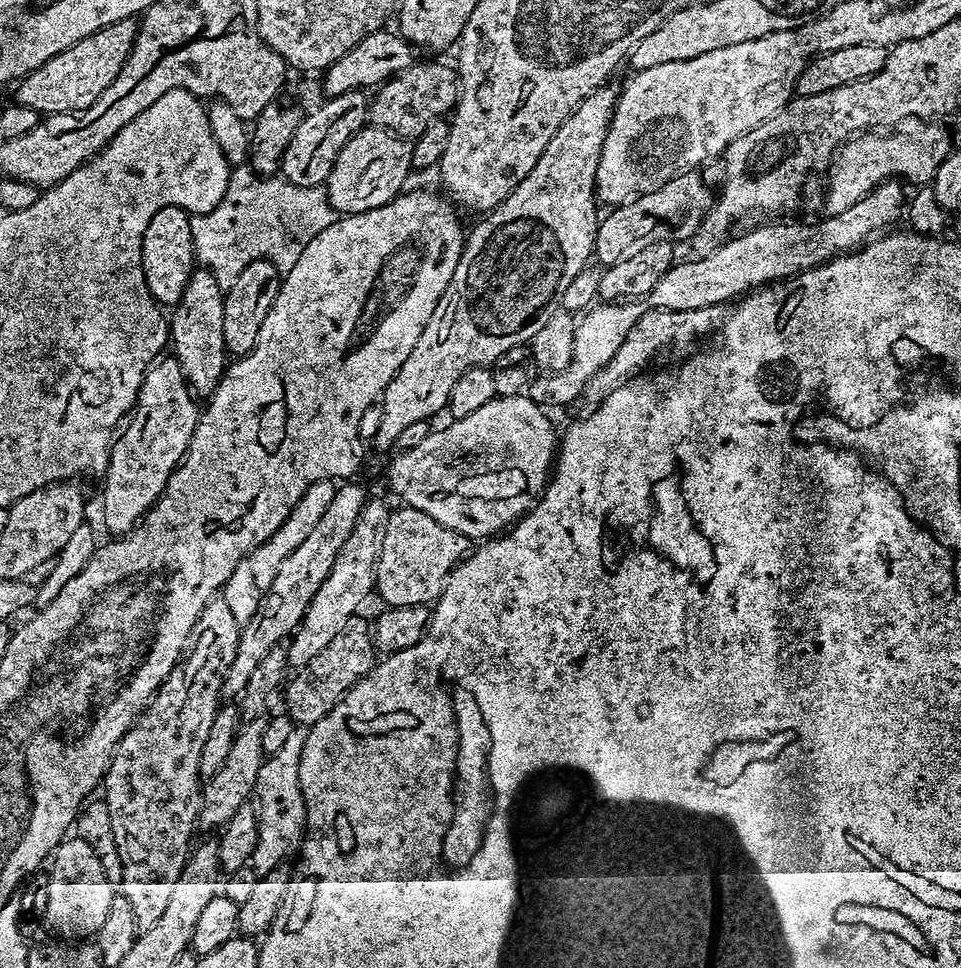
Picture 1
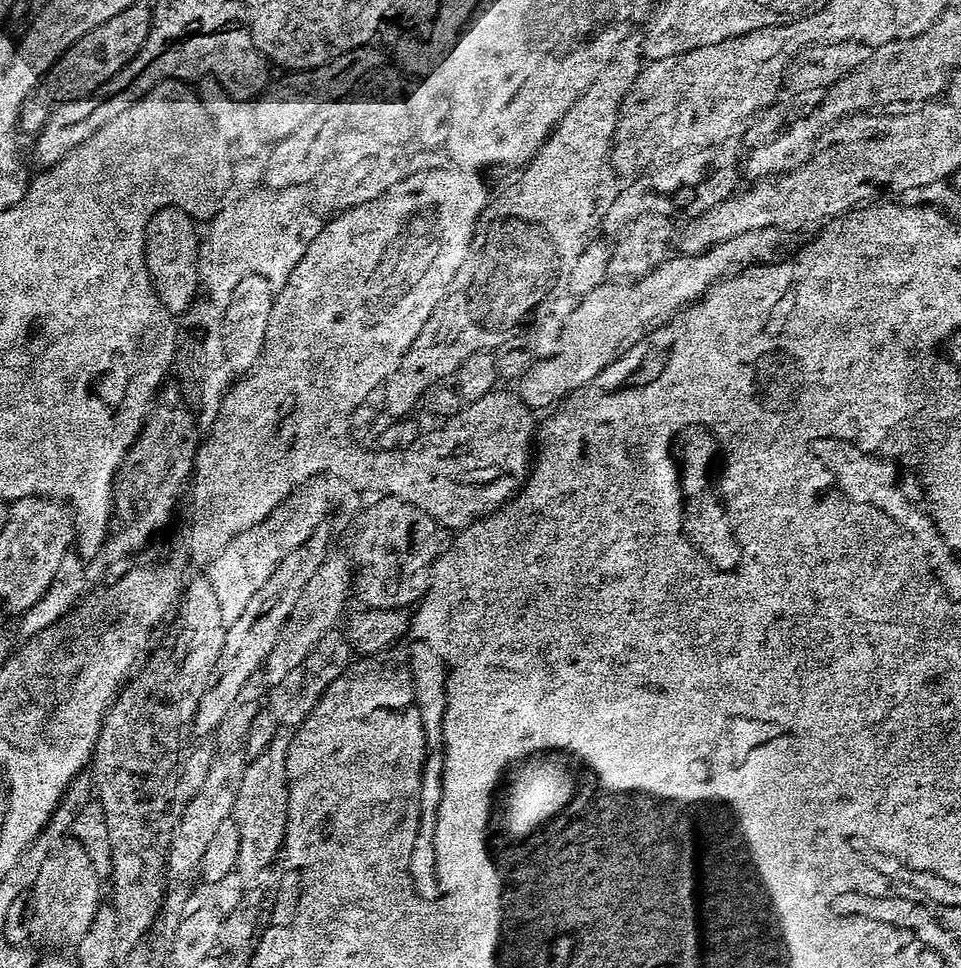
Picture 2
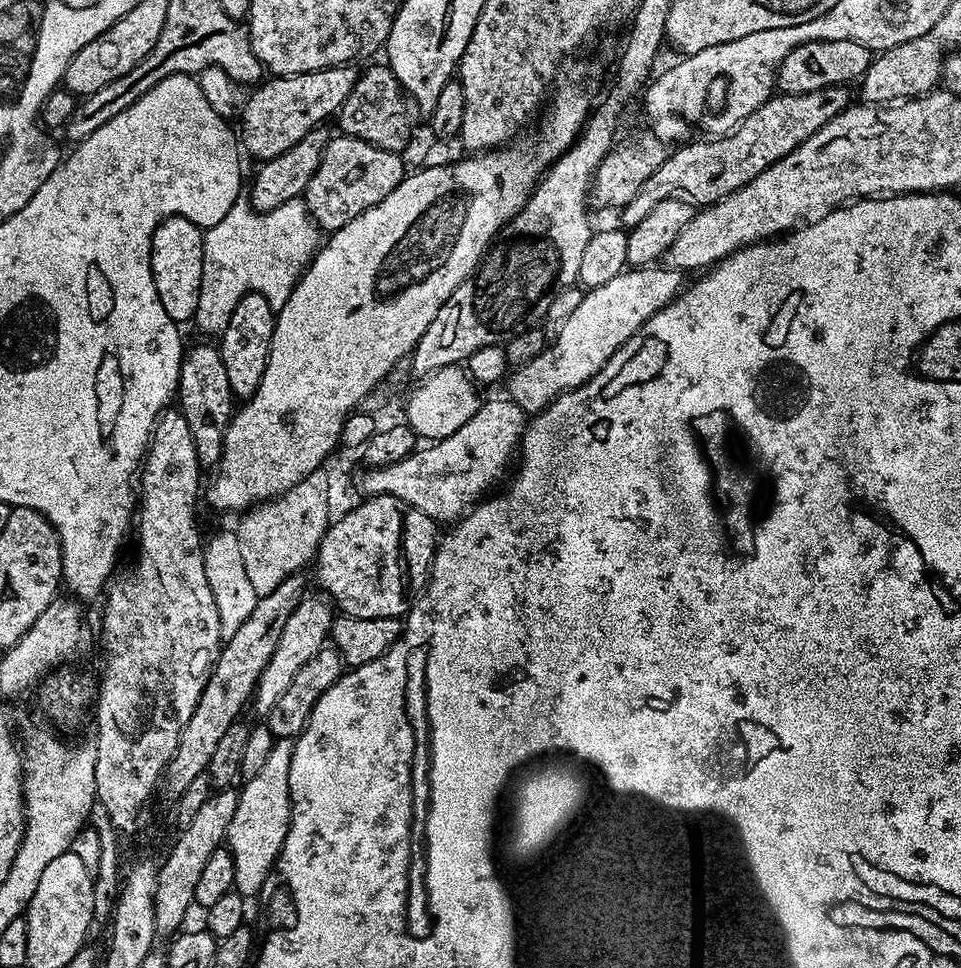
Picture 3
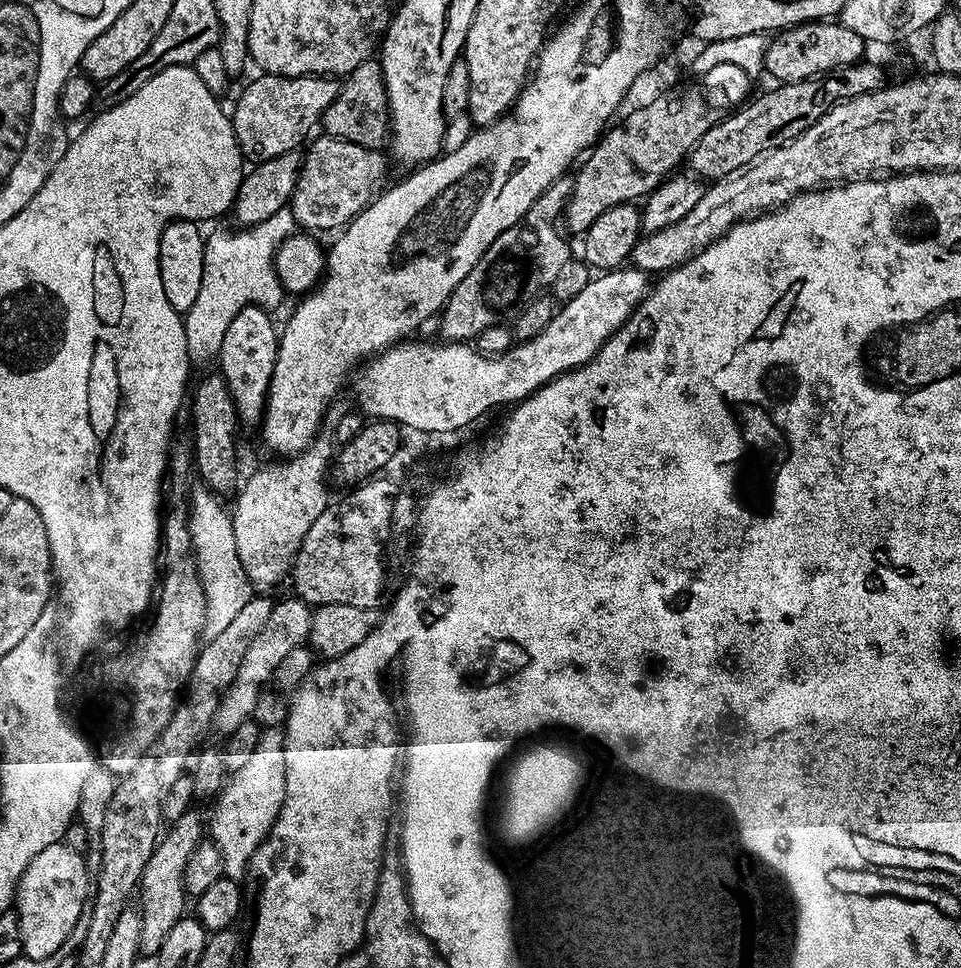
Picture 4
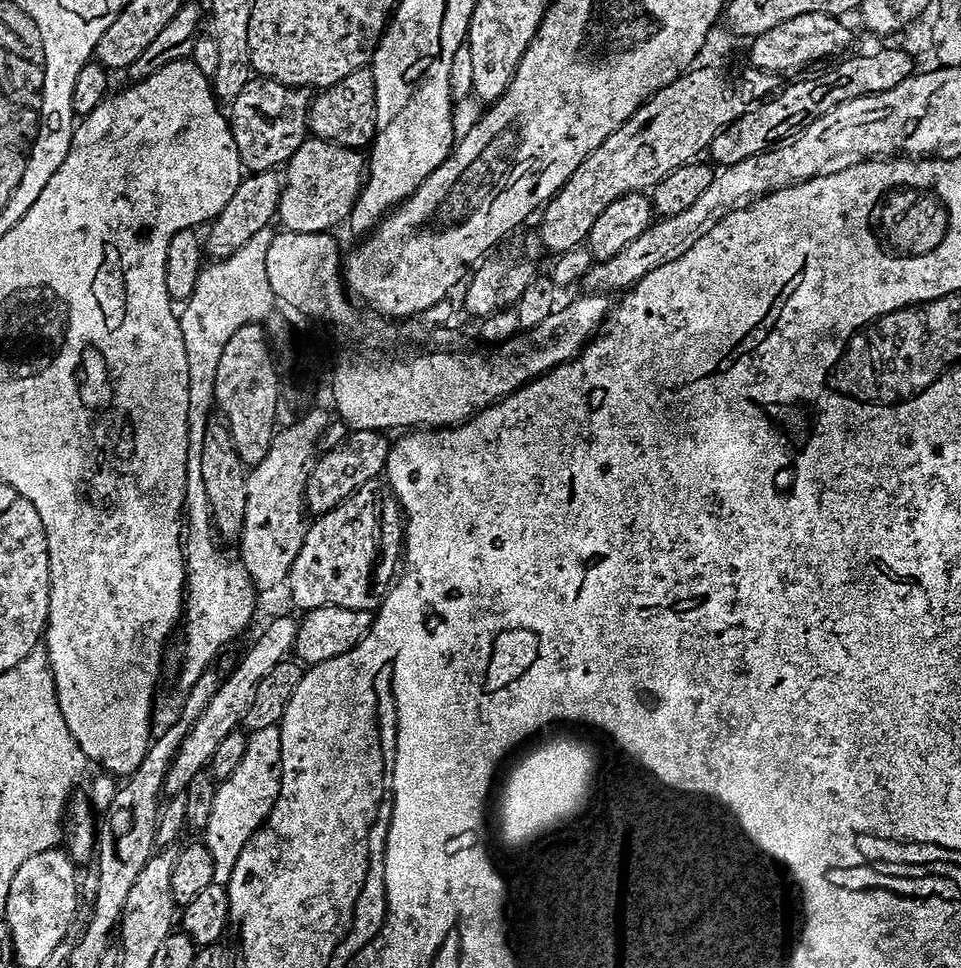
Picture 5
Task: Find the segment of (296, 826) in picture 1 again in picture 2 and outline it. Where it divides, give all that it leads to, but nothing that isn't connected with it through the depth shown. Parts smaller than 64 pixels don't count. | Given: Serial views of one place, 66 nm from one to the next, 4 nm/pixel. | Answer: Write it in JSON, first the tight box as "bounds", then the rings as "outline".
{"bounds":[232,731,292,878],"outline":[[[291,731],[277,732],[274,742],[270,742],[262,754],[251,757],[244,769],[242,790],[238,792],[238,802],[234,802],[232,814],[240,831],[236,867],[246,878],[252,878],[274,864],[284,846],[289,812],[287,762],[292,738]]]}

